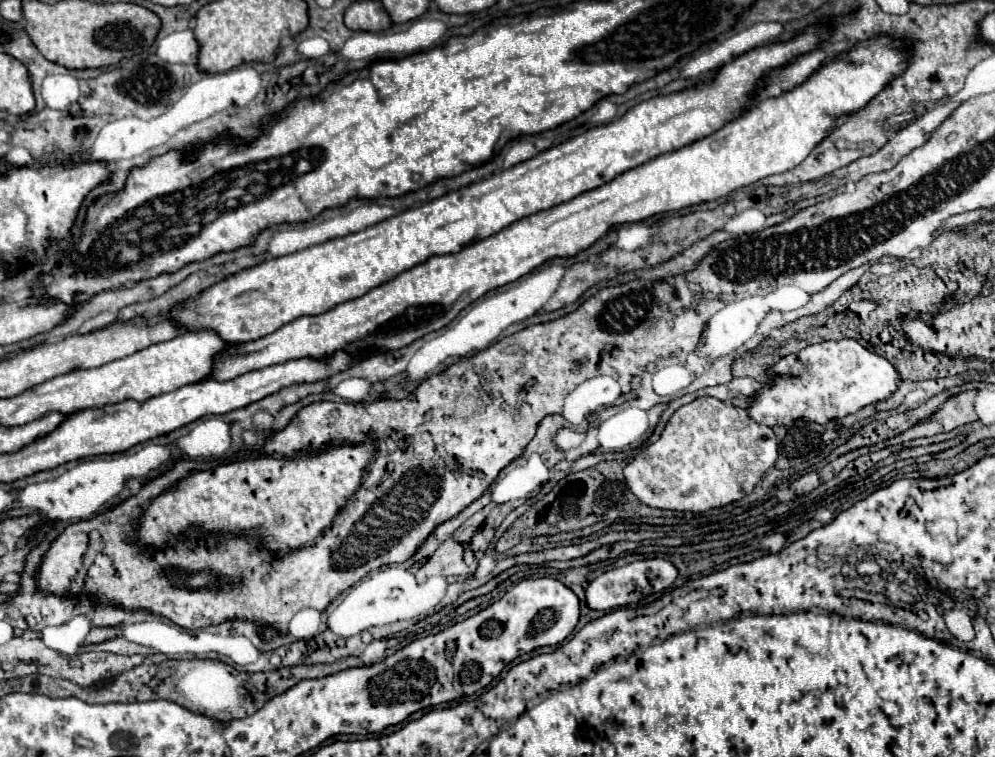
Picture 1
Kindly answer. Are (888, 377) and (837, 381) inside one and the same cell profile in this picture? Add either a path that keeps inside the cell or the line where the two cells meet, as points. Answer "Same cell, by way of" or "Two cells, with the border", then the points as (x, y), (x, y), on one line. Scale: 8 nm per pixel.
Same cell, by way of (838, 380)

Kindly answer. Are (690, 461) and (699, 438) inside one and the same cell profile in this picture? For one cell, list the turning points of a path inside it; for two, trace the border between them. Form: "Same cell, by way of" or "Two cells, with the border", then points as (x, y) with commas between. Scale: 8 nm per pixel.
Same cell, by way of (694, 449)

